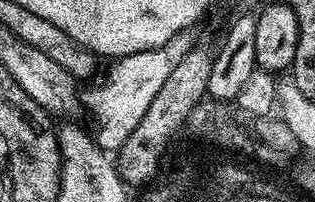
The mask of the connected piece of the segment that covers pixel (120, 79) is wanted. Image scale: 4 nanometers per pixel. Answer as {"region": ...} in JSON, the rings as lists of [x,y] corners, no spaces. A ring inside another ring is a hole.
{"region":[[[184,31],[178,37],[171,39],[169,43],[154,48],[151,52],[117,57],[111,63],[114,65],[107,70],[102,84],[88,89],[86,96],[84,92],[84,104],[86,100],[86,108],[94,119],[92,137],[103,152],[117,153],[124,141],[132,134],[132,130],[140,126],[140,118],[148,114],[148,106],[152,106],[152,98],[156,98],[160,86],[164,86],[168,74],[176,70],[180,58],[184,58],[184,54],[188,54],[188,50],[194,47],[196,40],[190,35],[189,31]]]}

